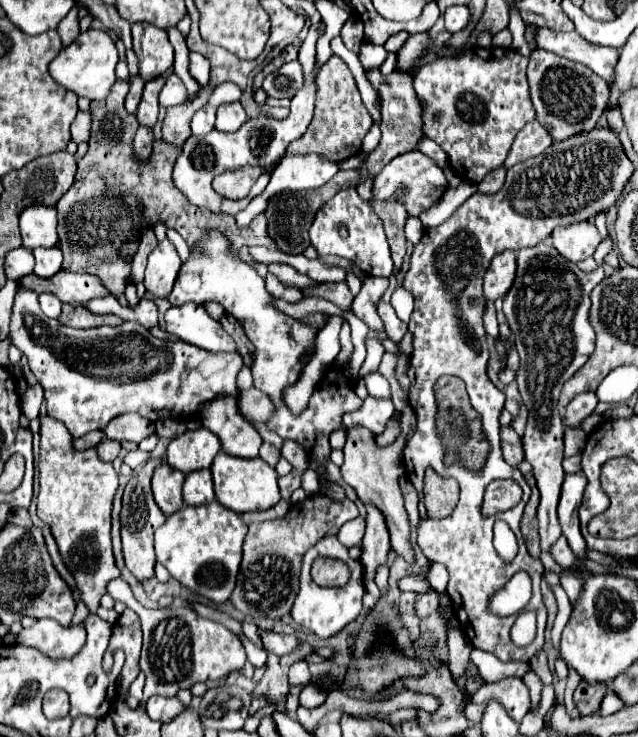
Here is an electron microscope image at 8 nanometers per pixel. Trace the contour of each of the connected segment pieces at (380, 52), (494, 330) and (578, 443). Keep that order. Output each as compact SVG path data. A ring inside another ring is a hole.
M364 42L362 48L360 48L360 54L358 54L364 72L374 70L374 68L380 68L384 64L386 56L388 56L388 52L386 52L384 46L374 46L370 42Z
M486 302L486 312L484 312L484 326L486 326L486 332L496 338L499 335L498 329L499 323L496 322L496 310L494 310L494 304L492 302Z
M566 428L564 434L564 458L570 458L582 450L582 444L586 444L586 434L580 428Z

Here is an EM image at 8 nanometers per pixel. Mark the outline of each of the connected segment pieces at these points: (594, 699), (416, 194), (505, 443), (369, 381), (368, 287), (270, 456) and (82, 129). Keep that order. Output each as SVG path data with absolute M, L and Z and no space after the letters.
M580 682L580 686L574 692L574 702L582 716L596 714L600 710L600 702L606 694L606 684L586 684Z
M410 150L408 154L400 154L400 158L394 158L392 162L388 162L384 166L384 170L374 178L374 196L376 200L392 200L394 192L398 190L398 186L406 188L406 198L404 198L404 206L410 214L418 216L424 208L432 206L448 188L446 176L442 172L442 168L428 156L424 156L418 150Z
M512 426L502 428L502 452L504 452L504 460L512 466L518 466L524 460L522 438L514 432Z
M372 372L366 376L366 388L370 392L370 396L374 398L390 398L390 386L386 382L384 376L380 376L378 372Z
M368 276L364 278L362 290L358 292L352 304L352 312L366 322L366 326L370 330L382 330L384 324L380 320L380 316L376 314L376 304L378 304L384 290L388 288L388 278L376 278L376 276Z
M264 442L262 444L262 448L260 448L260 458L262 460L266 460L272 468L278 464L278 460L280 460L280 452L272 446L272 444L268 444L268 442Z
M78 112L78 116L74 118L74 122L70 126L70 132L72 132L72 140L76 144L86 142L90 138L90 122L92 122L90 112Z

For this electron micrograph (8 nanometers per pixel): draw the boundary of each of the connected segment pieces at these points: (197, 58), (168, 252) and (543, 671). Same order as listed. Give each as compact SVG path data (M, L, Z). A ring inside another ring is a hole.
M190 52L190 74L200 84L206 84L208 82L210 62L202 54L198 54L198 52Z
M162 240L156 250L148 256L148 266L146 266L146 290L152 292L154 296L162 298L168 296L172 292L174 280L178 276L180 270L180 258L178 252L174 248L174 244L170 244L170 240Z
M540 650L540 654L536 654L536 656L530 660L530 666L532 666L532 670L540 676L540 680L542 680L544 684L552 684L552 672L550 672L550 668L548 668L548 660L546 660L544 650Z

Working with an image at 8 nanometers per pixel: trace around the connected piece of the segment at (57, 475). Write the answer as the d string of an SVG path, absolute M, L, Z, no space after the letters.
M48 415L40 418L40 492L38 518L48 522L66 566L76 576L80 596L94 614L110 580L120 576L112 554L112 500L118 490L118 474L110 462L100 462L96 450L78 452L62 422Z

